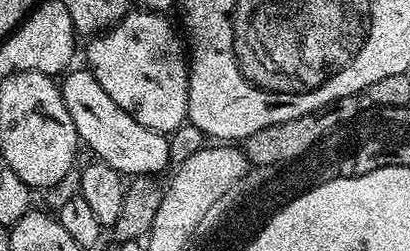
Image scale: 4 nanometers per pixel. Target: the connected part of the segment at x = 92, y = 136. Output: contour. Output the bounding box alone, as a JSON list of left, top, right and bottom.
[60,68,171,177]

